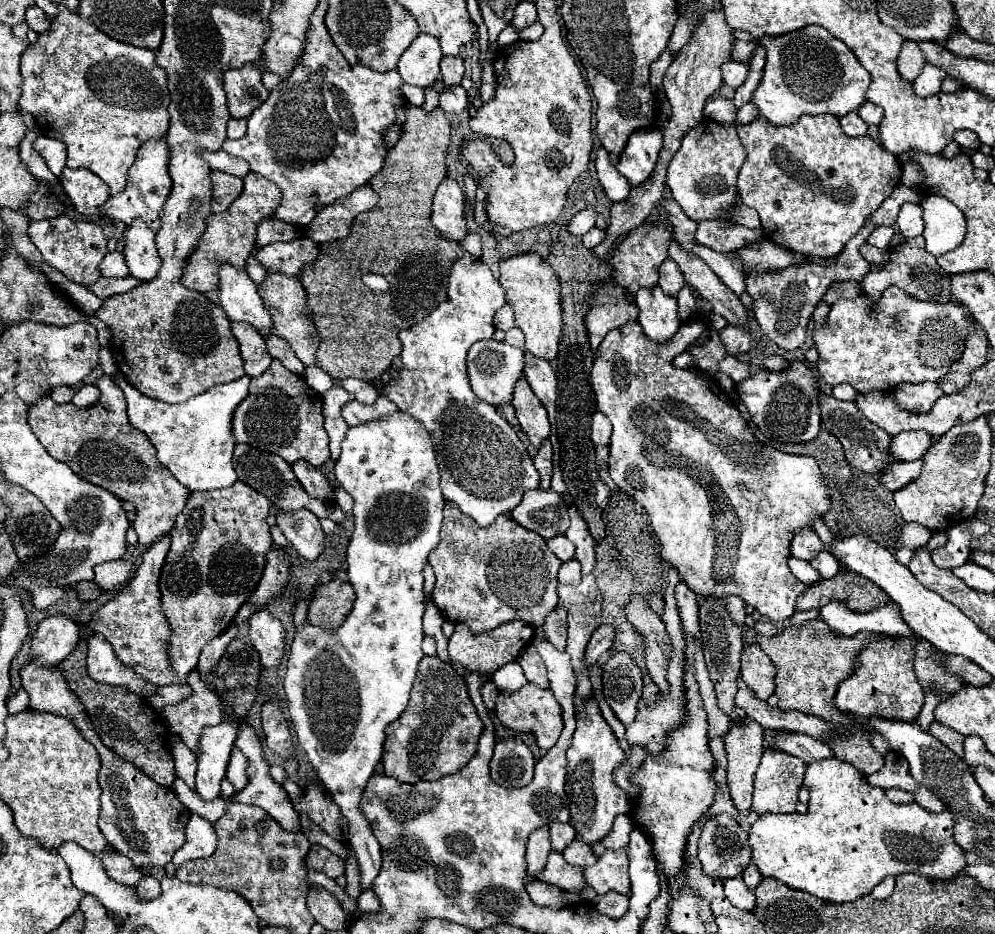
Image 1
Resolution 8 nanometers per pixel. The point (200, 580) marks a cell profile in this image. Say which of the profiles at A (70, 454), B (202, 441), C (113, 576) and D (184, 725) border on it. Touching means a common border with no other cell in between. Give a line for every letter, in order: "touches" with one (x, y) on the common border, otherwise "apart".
A: touches (179, 511)
B: touches (214, 488)
C: apart
D: touches (189, 674)

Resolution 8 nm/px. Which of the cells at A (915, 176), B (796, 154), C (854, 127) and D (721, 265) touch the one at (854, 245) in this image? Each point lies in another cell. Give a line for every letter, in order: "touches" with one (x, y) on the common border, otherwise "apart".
A: touches (909, 186)
B: touches (867, 218)
C: apart
D: touches (745, 283)

